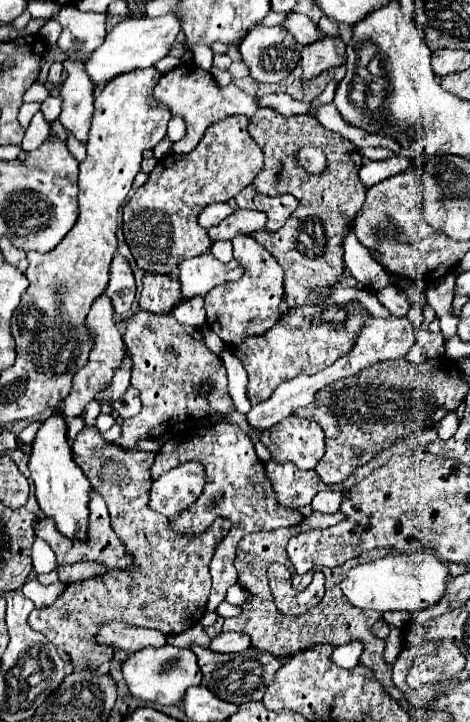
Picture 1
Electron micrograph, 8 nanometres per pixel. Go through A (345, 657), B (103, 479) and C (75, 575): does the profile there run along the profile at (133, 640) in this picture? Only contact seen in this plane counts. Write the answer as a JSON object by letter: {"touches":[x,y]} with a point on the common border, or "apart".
{"A":"apart","B":{"touches":[126,623]},"C":"apart"}

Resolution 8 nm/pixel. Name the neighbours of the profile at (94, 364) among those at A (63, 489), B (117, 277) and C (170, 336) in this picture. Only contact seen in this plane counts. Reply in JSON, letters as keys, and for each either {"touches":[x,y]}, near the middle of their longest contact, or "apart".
{"A":{"touches":[60,414]},"B":{"touches":[110,302]},"C":{"touches":[123,339]}}

